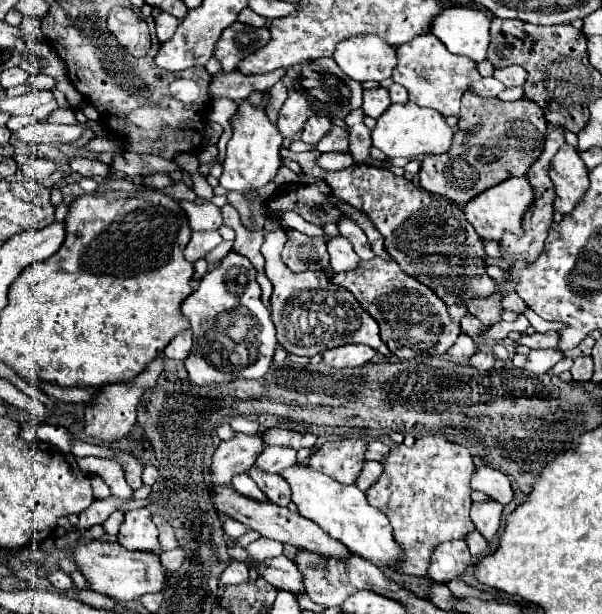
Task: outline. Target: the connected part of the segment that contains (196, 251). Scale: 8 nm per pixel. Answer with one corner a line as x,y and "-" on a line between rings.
196,231
196,233
192,233
192,239
190,239
190,243
186,245
186,249
184,249
184,257
186,257
186,261
196,263
198,259
206,257
218,243
222,243
220,233
216,233
216,231
198,233
198,231

